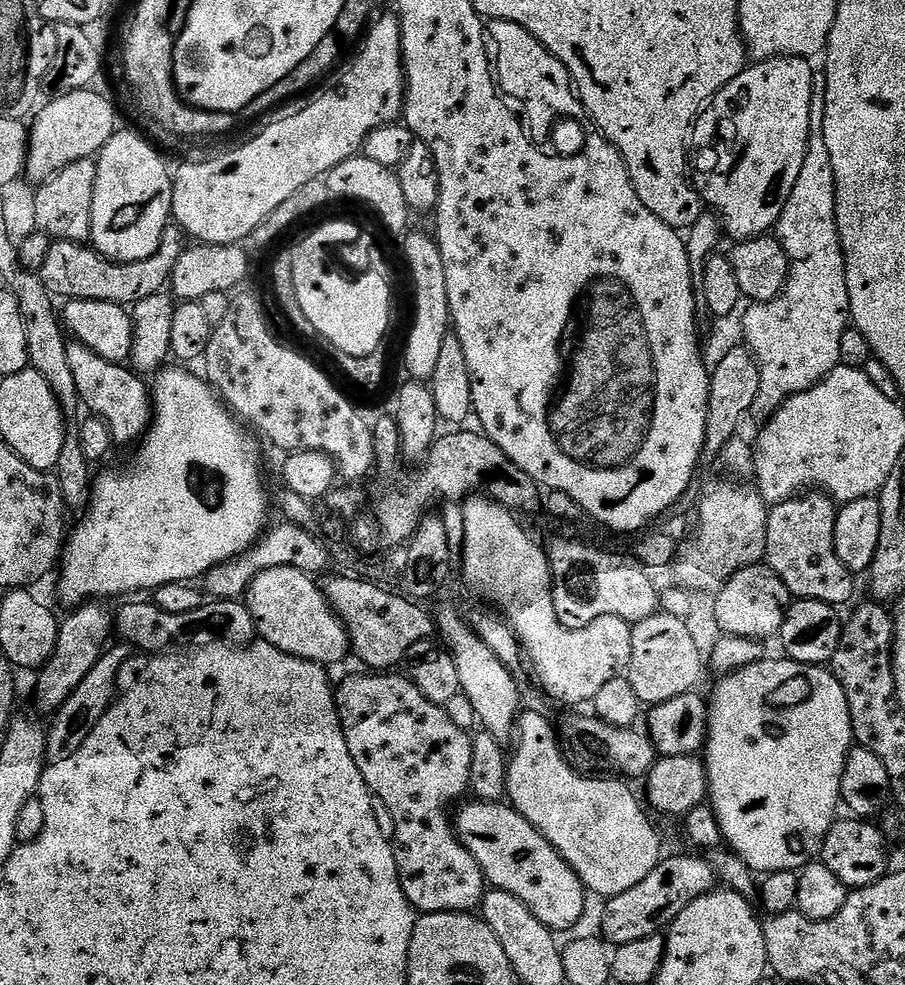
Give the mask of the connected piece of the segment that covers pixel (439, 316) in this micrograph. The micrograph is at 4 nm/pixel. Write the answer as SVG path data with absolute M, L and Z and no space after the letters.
M409 231L403 237L404 256L412 267L412 284L416 287L416 313L412 316L412 329L404 344L404 368L416 382L431 381L442 354L442 342L450 335L450 317L446 298L446 270L442 266L442 254L435 239L424 232Z

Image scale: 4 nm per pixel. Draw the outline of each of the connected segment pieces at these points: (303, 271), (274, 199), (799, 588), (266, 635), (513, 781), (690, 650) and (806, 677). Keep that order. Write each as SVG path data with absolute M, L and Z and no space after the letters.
M332 220L329 224L324 224L321 228L316 228L296 249L290 252L292 258L292 273L294 274L294 294L298 294L298 306L302 306L302 314L306 314L306 318L310 318L310 326L314 326L316 336L319 339L329 340L334 347L337 348L337 353L345 356L369 356L374 354L374 350L378 350L384 343L384 335L388 332L388 319L392 316L392 298L394 298L394 288L384 288L384 280L380 280L380 276L364 276L364 280L348 280L348 276L340 276L340 272L336 272L336 268L332 268L332 263L326 259L328 257L327 248L332 244L340 244L340 240L348 240L354 234L357 225L348 220Z
M392 15L384 16L377 24L376 22L377 20L367 29L366 35L363 37L363 40L365 39L364 45L361 46L360 53L353 58L352 64L346 65L325 86L324 92L318 93L301 112L296 112L293 116L284 116L281 120L276 120L273 124L266 125L253 140L248 140L245 144L240 144L237 148L232 148L229 152L224 152L221 156L214 157L213 160L204 160L201 164L184 164L180 169L175 169L172 182L173 204L171 219L175 221L181 232L191 237L193 241L202 244L240 244L267 216L274 214L274 210L278 210L278 206L282 206L282 202L286 202L286 198L290 198L290 194L294 194L294 190L302 190L302 186L306 186L306 182L311 180L327 177L333 168L336 168L342 162L346 162L351 156L357 155L363 149L364 139L371 132L387 124L395 124L401 119L404 110L406 81L404 79L404 58L400 54L400 21L395 15Z
M812 490L799 498L783 500L775 505L768 514L768 546L766 563L768 567L786 582L786 590L798 600L817 600L833 606L841 606L852 596L853 573L838 558L834 550L834 526L838 508L831 496Z
M290 566L262 570L246 593L246 603L256 623L259 639L278 646L286 654L313 660L321 666L336 664L350 656L346 626L324 597L324 589L309 573Z
M528 710L521 711L520 718L516 721L516 731L514 733L514 745L515 744L516 753L514 751L511 753L508 762L507 799L510 801L511 807L515 808L517 812L521 812L526 818L526 822L530 822L530 826L534 826L538 829L546 838L546 842L550 842L550 846L554 846L554 850L558 850L560 857L571 866L574 870L574 874L578 874L578 878L591 895L611 898L618 894L626 894L626 890L638 886L638 882L642 882L646 878L646 874L650 874L655 870L656 865L659 864L662 859L662 853L660 853L660 836L656 833L655 826L648 821L649 813L646 811L641 797L639 800L626 785L619 784L616 780L591 780L588 776L579 776L579 774L571 768L573 765L570 763L569 757L565 753L561 741L558 739L558 732L554 727L554 724L552 728L551 722L540 712L528 712Z
M657 610L650 618L642 618L642 622L632 625L632 653L628 663L627 678L630 686L634 686L634 694L638 694L641 705L655 706L662 702L670 702L670 698L678 698L678 694L697 691L701 686L700 679L706 672L706 656L700 653L700 644L694 633L688 629L689 621L683 616L675 616L663 610Z
M765 658L754 662L750 666L746 666L742 670L732 672L729 676L719 677L715 682L716 689L713 690L712 696L710 695L710 707L708 710L708 742L702 752L702 759L705 768L708 769L708 795L710 797L710 806L716 811L716 817L718 818L718 826L722 826L722 834L724 835L725 845L736 855L741 856L746 862L746 866L751 868L753 873L767 874L770 872L795 872L799 873L801 870L808 867L819 857L822 846L826 842L826 834L830 830L830 826L836 823L838 819L838 813L836 813L836 807L841 807L842 801L840 799L840 791L842 790L842 774L846 770L846 758L850 754L850 750L854 747L854 737L852 734L850 706L847 704L846 693L842 686L839 684L835 675L827 667L817 666L814 664L800 664L796 660L790 660L787 658L779 658L780 660L771 660L771 658Z

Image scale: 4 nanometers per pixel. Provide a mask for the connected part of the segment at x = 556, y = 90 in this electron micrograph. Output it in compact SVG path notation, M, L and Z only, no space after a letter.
M493 20L488 26L488 36L495 46L494 74L497 85L509 101L517 105L520 103L524 107L522 116L533 141L547 141L551 137L552 128L560 120L585 115L584 105L580 103L572 82L572 75L557 56L550 54L550 50L546 50L546 46L542 46L542 42L534 38L534 34L530 34L514 22Z

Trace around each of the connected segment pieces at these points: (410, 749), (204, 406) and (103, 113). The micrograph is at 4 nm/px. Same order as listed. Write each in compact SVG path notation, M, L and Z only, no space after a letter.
M363 670L357 676L348 676L341 684L335 685L336 693L336 709L340 715L340 725L346 734L346 746L350 746L350 758L354 758L354 766L358 766L358 770L362 774L362 778L366 782L366 786L372 792L373 797L388 811L388 816L392 819L392 832L396 850L396 865L398 866L398 874L402 882L402 890L406 894L406 898L411 902L412 907L417 913L427 914L430 912L471 912L475 913L479 909L480 903L484 900L486 891L486 881L482 870L478 866L478 862L474 858L474 854L470 854L470 850L466 850L466 846L456 836L453 817L448 816L448 807L452 803L463 801L469 795L472 782L470 780L470 764L474 762L474 750L472 749L472 736L462 731L458 726L454 726L454 722L450 722L450 714L447 707L430 702L430 698L426 698L426 694L422 694L422 690L418 690L418 686L407 675L396 673L396 670Z
M171 366L165 367L163 371L159 373L155 377L156 380L156 388L151 389L150 395L152 397L152 423L148 425L147 432L144 433L142 439L139 441L136 453L132 456L132 461L129 464L124 464L121 468L116 468L113 472L104 472L100 477L98 475L95 477L94 483L91 485L91 499L87 503L86 511L80 517L84 516L80 520L80 525L76 528L76 533L69 535L67 537L66 543L62 549L62 563L58 568L58 576L60 572L60 596L62 599L68 603L68 606L79 606L85 602L96 602L101 598L100 596L124 596L127 592L136 592L132 594L144 594L144 592L149 588L149 590L155 590L157 588L161 588L163 584L169 584L170 582L178 582L179 584L183 584L185 582L196 582L200 579L207 577L207 574L211 568L218 567L219 564L225 564L227 560L233 560L236 556L242 555L247 548L251 548L253 544L256 543L257 540L260 539L261 536L264 535L266 531L266 525L269 523L268 520L268 504L270 508L270 492L267 492L264 489L264 480L260 477L260 444L261 441L257 439L255 435L237 417L234 415L231 408L228 407L227 404L224 403L223 400L220 399L215 388L212 387L211 384L208 383L207 379L203 375L197 374L195 376L192 372L187 372L187 367L184 366L176 366L180 368L171 368Z
M80 89L53 97L48 103L39 109L29 129L25 175L34 184L46 182L76 161L95 157L118 130L112 98Z

